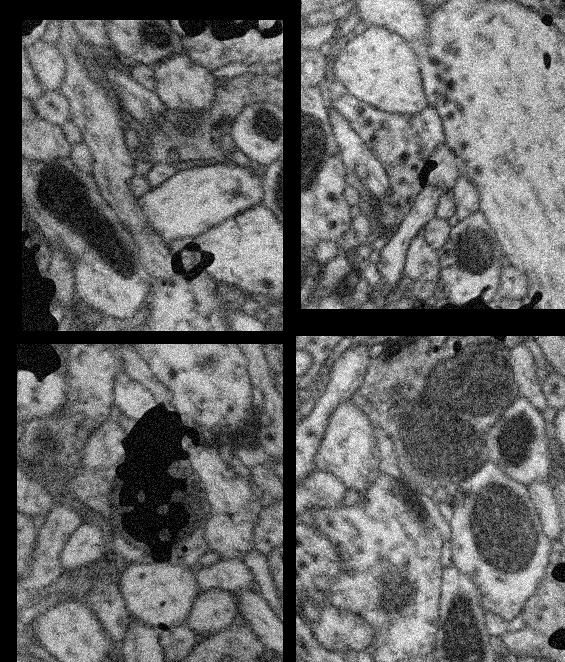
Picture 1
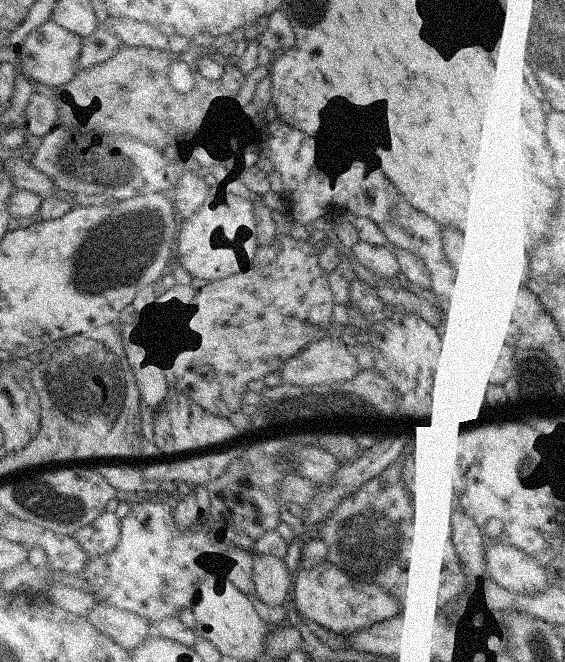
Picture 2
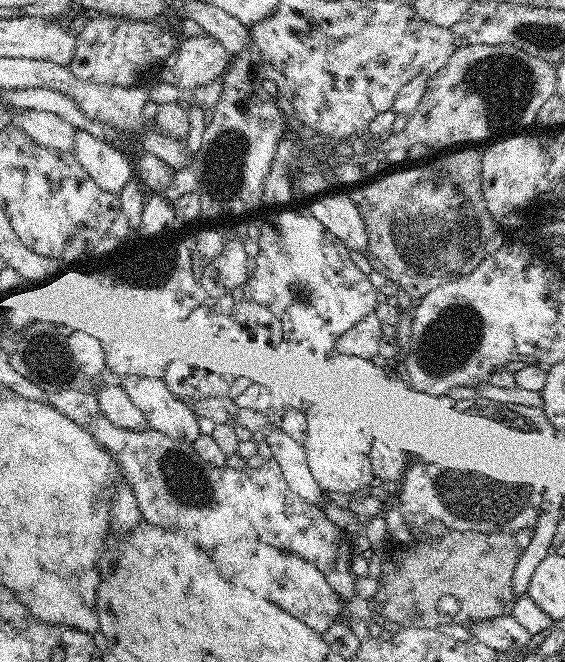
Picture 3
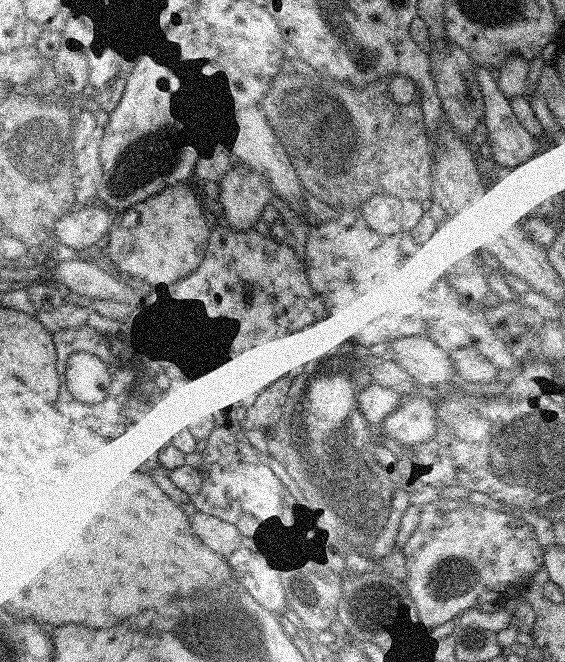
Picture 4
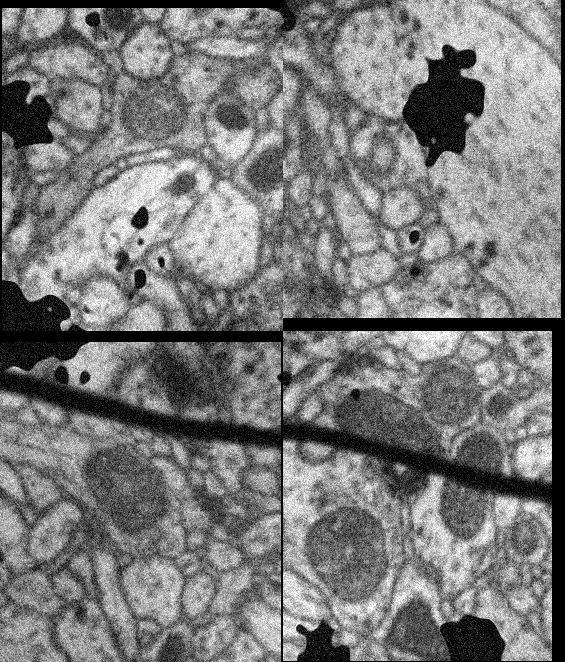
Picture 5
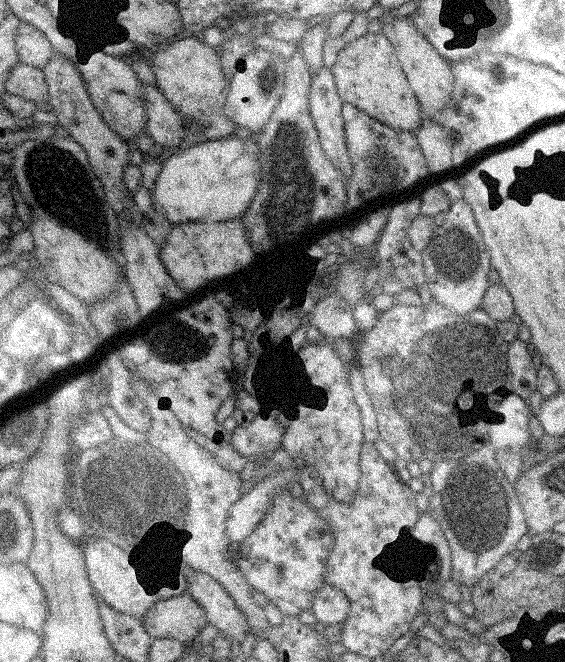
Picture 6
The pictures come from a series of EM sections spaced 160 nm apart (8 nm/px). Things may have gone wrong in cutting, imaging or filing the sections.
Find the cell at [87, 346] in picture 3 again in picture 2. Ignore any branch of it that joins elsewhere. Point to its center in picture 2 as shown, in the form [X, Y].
[503, 360]

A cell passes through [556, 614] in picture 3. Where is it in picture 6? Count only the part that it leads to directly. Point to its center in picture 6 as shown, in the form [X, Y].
[191, 74]

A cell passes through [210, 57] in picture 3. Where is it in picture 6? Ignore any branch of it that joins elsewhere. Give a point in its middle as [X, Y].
[180, 618]

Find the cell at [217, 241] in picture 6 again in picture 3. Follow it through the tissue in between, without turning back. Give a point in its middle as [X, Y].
[336, 435]

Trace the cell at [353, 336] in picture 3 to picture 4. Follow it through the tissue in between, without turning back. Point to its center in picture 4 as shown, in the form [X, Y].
[242, 197]

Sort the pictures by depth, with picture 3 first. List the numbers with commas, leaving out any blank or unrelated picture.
3, 2, 4, 5, 1, 6

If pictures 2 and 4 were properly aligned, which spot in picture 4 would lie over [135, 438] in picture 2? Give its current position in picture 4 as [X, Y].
[374, 205]

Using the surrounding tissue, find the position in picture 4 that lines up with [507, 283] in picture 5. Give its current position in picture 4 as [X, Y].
[206, 543]

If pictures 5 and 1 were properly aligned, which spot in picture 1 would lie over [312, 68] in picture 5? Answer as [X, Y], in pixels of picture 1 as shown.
[324, 80]

